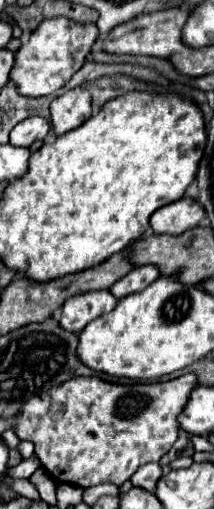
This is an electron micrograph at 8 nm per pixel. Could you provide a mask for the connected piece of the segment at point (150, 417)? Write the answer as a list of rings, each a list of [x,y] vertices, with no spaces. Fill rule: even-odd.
[[[194,373],[148,385],[122,385],[104,381],[100,377],[72,377],[66,383],[56,385],[24,403],[22,421],[16,425],[16,433],[20,439],[28,439],[34,443],[40,463],[46,467],[56,483],[72,483],[82,489],[100,483],[122,485],[136,473],[140,465],[160,461],[160,457],[166,455],[168,449],[176,443],[180,433],[178,415],[184,411],[196,383],[198,377]]]

